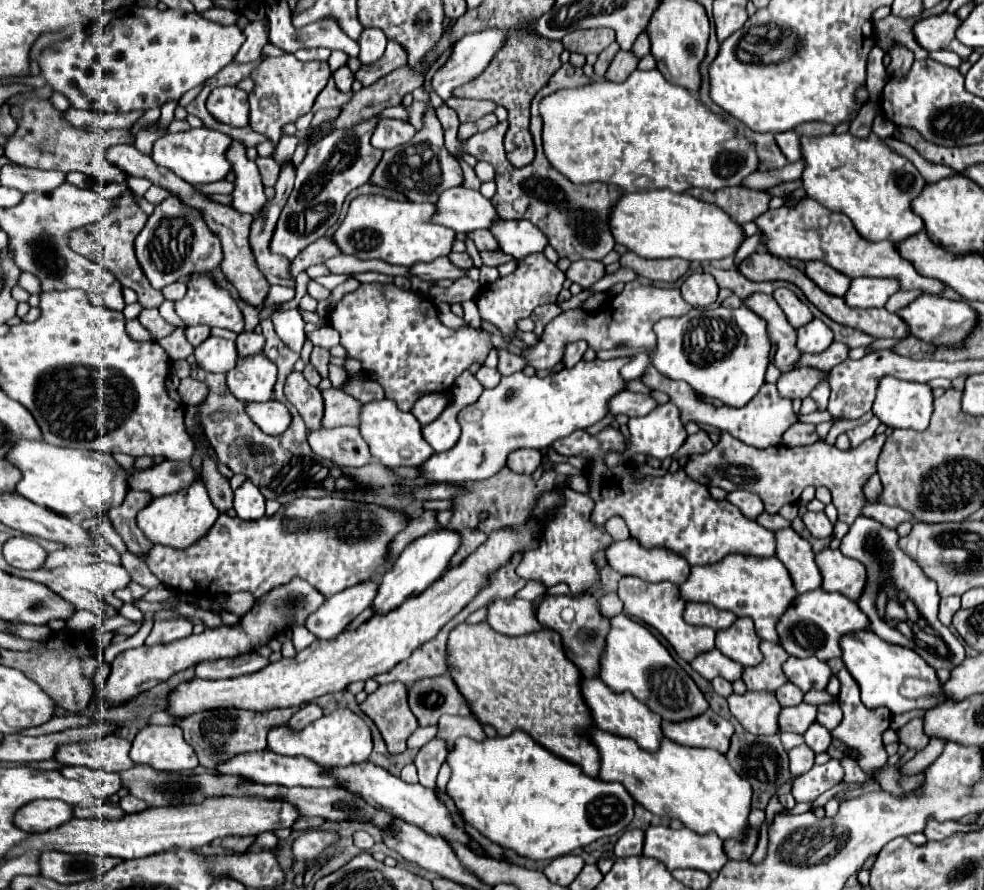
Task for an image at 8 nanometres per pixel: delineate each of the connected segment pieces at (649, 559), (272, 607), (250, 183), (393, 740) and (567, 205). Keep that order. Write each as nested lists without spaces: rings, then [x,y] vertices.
[[[627,538],[623,542],[613,542],[607,548],[607,562],[623,576],[639,576],[647,582],[669,580],[681,586],[691,566],[689,562],[669,548],[643,548],[637,540]]]
[[[293,578],[287,584],[281,584],[279,588],[273,588],[273,592],[267,592],[265,596],[257,598],[253,608],[239,618],[235,626],[219,626],[219,628],[205,628],[201,634],[191,634],[187,638],[175,640],[171,644],[157,644],[157,646],[139,646],[125,650],[115,656],[111,662],[111,674],[101,690],[101,696],[107,702],[123,702],[133,696],[137,696],[143,690],[149,690],[157,686],[159,682],[165,682],[171,674],[185,670],[189,666],[195,666],[205,660],[219,660],[219,658],[233,658],[241,656],[245,652],[255,652],[257,648],[263,648],[279,636],[281,632],[289,630],[293,624],[305,626],[309,614],[313,614],[327,598],[313,588],[309,582],[301,578]]]
[[[233,140],[229,144],[227,160],[231,162],[235,174],[235,182],[233,182],[235,188],[231,192],[233,208],[237,212],[249,212],[257,216],[261,204],[265,204],[267,200],[263,194],[263,184],[257,164],[247,158],[247,146],[241,140]]]
[[[401,682],[379,686],[373,694],[367,696],[365,702],[359,704],[383,734],[391,754],[403,752],[407,748],[407,738],[415,732],[413,712],[407,704],[407,690]]]
[[[561,64],[561,68],[551,76],[549,84],[545,88],[541,88],[535,98],[531,100],[531,136],[535,140],[535,160],[529,166],[523,168],[515,168],[507,156],[505,156],[505,148],[503,148],[503,136],[507,130],[507,122],[501,122],[489,130],[485,130],[485,134],[475,134],[469,140],[459,140],[457,138],[457,113],[453,108],[449,108],[445,102],[437,108],[437,116],[439,122],[443,124],[443,132],[445,132],[445,148],[449,150],[449,154],[471,154],[477,160],[485,160],[495,168],[495,184],[497,184],[497,192],[491,198],[491,204],[495,206],[497,214],[505,220],[513,220],[513,218],[525,218],[533,224],[595,224],[595,226],[609,226],[609,218],[611,218],[611,210],[613,204],[623,196],[623,190],[617,186],[605,186],[605,184],[587,184],[587,186],[577,186],[573,182],[569,182],[565,176],[561,176],[553,166],[547,164],[543,148],[541,148],[541,116],[539,116],[539,102],[543,96],[559,90],[559,88],[575,88],[581,84],[591,82],[591,78],[587,78],[583,74],[581,68],[567,64]]]

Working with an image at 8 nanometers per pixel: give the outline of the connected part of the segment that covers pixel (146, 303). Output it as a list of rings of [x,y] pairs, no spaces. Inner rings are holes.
[[[121,194],[119,198],[115,198],[117,204],[121,204],[119,208],[115,208],[115,212],[107,214],[101,222],[95,222],[95,224],[89,224],[85,228],[79,228],[77,232],[73,232],[71,236],[71,248],[87,258],[91,258],[93,262],[101,264],[105,270],[109,270],[111,274],[115,274],[115,278],[127,286],[127,288],[133,288],[139,296],[139,304],[143,308],[157,308],[161,302],[163,302],[163,294],[161,290],[155,290],[149,280],[145,278],[137,258],[135,258],[135,250],[133,250],[133,240],[137,236],[137,232],[141,232],[141,228],[145,226],[145,220],[147,220],[147,214],[135,204],[133,198]],[[95,240],[95,246],[93,242]],[[97,240],[103,240],[103,246],[97,246]]]

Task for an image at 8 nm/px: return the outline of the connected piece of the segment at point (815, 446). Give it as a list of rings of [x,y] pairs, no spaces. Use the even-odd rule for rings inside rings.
[[[721,432],[719,444],[705,452],[689,456],[687,464],[683,466],[685,474],[703,484],[703,486],[717,486],[727,492],[733,490],[747,490],[761,496],[765,504],[765,512],[775,514],[785,504],[795,504],[805,486],[827,486],[833,496],[833,504],[839,512],[839,520],[845,524],[853,524],[859,516],[861,508],[865,506],[863,484],[875,472],[877,456],[883,448],[885,434],[875,434],[873,438],[865,440],[857,448],[851,450],[837,450],[825,442],[813,442],[809,446],[771,446],[771,448],[755,448],[747,446],[741,440],[733,438],[727,432]]]

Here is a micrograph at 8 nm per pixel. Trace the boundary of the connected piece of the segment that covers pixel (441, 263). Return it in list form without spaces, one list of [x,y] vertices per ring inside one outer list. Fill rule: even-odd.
[[[441,256],[439,260],[433,260],[429,264],[413,264],[411,272],[417,274],[419,278],[431,280],[431,282],[437,282],[441,278],[457,280],[457,278],[465,278],[465,274],[467,274],[465,268],[457,268],[447,256]]]

